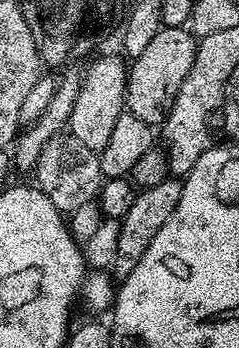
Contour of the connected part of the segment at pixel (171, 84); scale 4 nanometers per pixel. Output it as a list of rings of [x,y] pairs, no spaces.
[[[161,27],[158,34],[146,45],[146,50],[138,54],[128,68],[128,81],[124,102],[126,111],[134,114],[134,118],[142,118],[142,122],[153,126],[163,125],[168,111],[172,108],[174,98],[178,98],[178,90],[182,90],[182,82],[186,74],[190,74],[190,66],[194,66],[197,37],[187,27]]]

